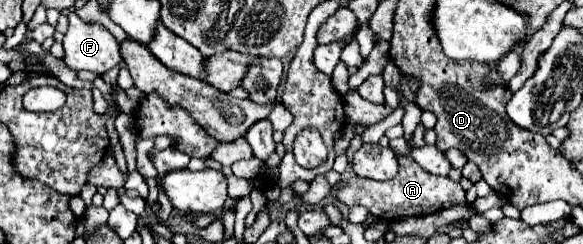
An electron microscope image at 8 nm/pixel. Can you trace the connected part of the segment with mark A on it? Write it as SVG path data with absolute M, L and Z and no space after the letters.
M398 155L398 159L400 159L400 171L394 179L388 181L374 181L364 177L346 179L340 185L340 189L334 191L336 199L342 201L346 207L364 205L376 219L386 223L412 215L438 213L440 209L448 209L454 205L466 205L466 191L460 187L460 183L454 183L448 177L434 177L426 173L412 157Z

